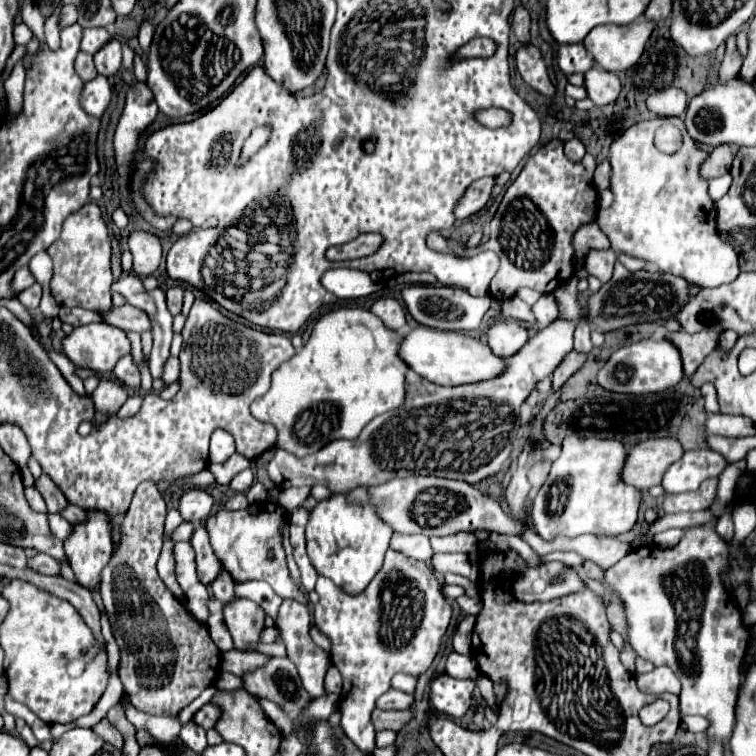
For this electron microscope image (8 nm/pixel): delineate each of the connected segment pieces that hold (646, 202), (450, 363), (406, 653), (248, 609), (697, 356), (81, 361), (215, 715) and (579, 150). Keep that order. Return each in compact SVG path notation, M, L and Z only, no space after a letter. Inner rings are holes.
M679 117L669 119L651 119L641 121L633 127L629 127L621 137L617 137L611 143L609 151L609 163L611 163L611 193L613 193L613 205L597 215L597 223L601 231L609 237L611 249L615 253L627 253L631 257L639 257L647 263L653 263L665 273L673 273L677 277L687 279L691 285L699 287L719 287L723 283L731 283L739 277L739 255L733 251L733 247L719 239L715 229L715 203L707 195L707 181L699 175L699 167L705 161L707 151L701 149L699 143L695 143ZM673 123L683 133L683 145L677 153L667 155L661 153L653 145L653 133L659 125Z
M423 325L411 329L403 337L399 345L399 357L407 363L409 369L413 369L423 379L429 379L435 385L451 385L451 387L487 381L493 379L495 375L501 375L505 369L505 361L501 357L495 357L495 353L483 339L473 339L465 333L455 331L427 329Z
M393 549L387 551L381 571L363 593L351 595L327 577L317 579L315 591L319 593L319 603L313 609L313 619L331 639L331 661L343 675L343 693L339 701L341 727L361 751L371 753L376 735L371 720L375 699L389 689L389 681L393 689L403 693L415 691L417 677L431 667L439 653L453 609L443 597L441 581L433 569Z
M235 597L233 603L223 607L225 623L233 635L235 649L255 651L265 629L265 611L249 599Z
M699 331L699 333L669 333L667 339L679 347L681 361L683 361L683 373L691 377L695 369L703 363L703 359L717 347L719 343L719 333L717 331Z
M89 323L75 327L61 341L63 353L75 367L87 367L95 373L113 371L115 363L131 353L125 331L107 323Z
M207 703L207 705L203 705L203 707L195 713L193 721L199 723L203 729L211 729L211 727L217 723L219 717L221 717L221 709L219 709L215 703Z
M569 139L569 141L565 141L565 155L571 161L579 161L585 155L585 145L579 139Z

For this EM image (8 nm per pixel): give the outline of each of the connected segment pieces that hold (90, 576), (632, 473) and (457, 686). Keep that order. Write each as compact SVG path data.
M87 509L87 519L83 523L73 523L71 535L63 541L65 543L65 553L69 557L69 565L77 577L77 583L85 589L91 589L99 583L101 571L111 559L113 551L113 539L111 539L111 521L113 517L105 511L99 509Z
M673 437L641 441L629 449L621 479L635 489L647 491L649 487L661 483L667 467L675 463L681 455L683 447Z
M445 673L437 677L431 685L431 705L443 713L461 717L471 707L473 687L475 687L473 681L453 679Z

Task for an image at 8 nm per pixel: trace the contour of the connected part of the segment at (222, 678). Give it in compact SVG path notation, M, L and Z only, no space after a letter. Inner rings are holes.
M221 673L217 679L217 687L223 691L233 691L233 689L243 689L241 677L235 677L231 673Z

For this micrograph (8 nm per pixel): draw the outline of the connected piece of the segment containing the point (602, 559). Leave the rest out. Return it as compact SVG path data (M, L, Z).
M527 527L521 535L523 541L527 541L539 555L547 555L551 551L577 551L585 559L597 563L601 569L609 569L615 565L621 557L625 557L633 547L625 541L619 541L617 537L593 537L593 535L581 535L577 539L565 539L557 537L555 541L541 541L537 533L533 533L531 527Z

